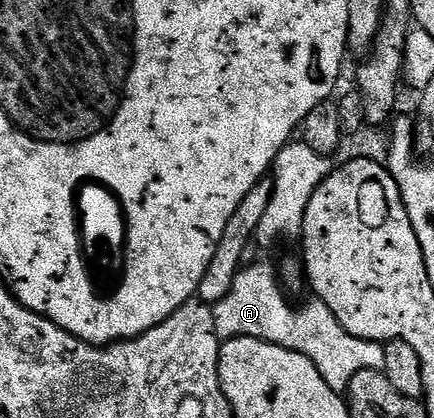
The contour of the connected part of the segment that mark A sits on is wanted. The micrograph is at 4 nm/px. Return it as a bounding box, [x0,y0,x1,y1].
[213,266,385,392]

